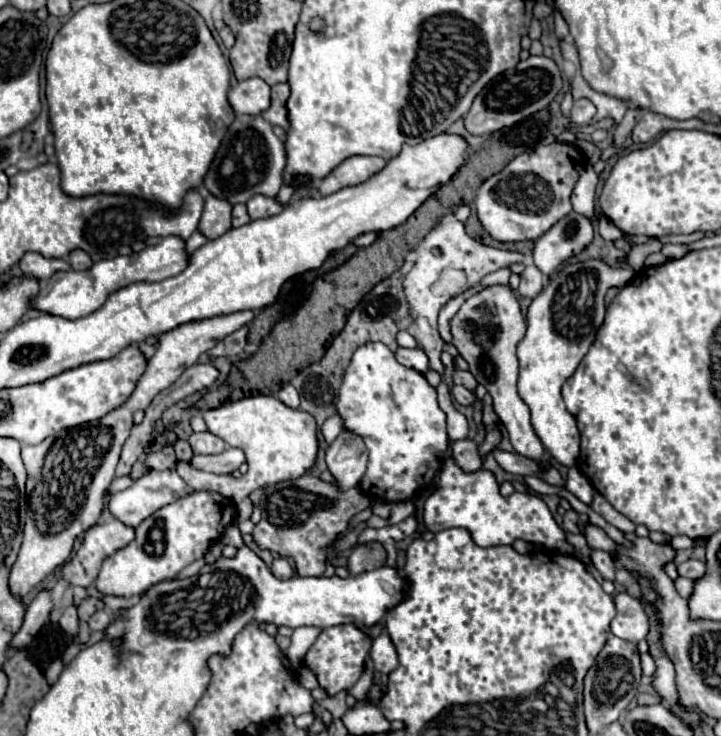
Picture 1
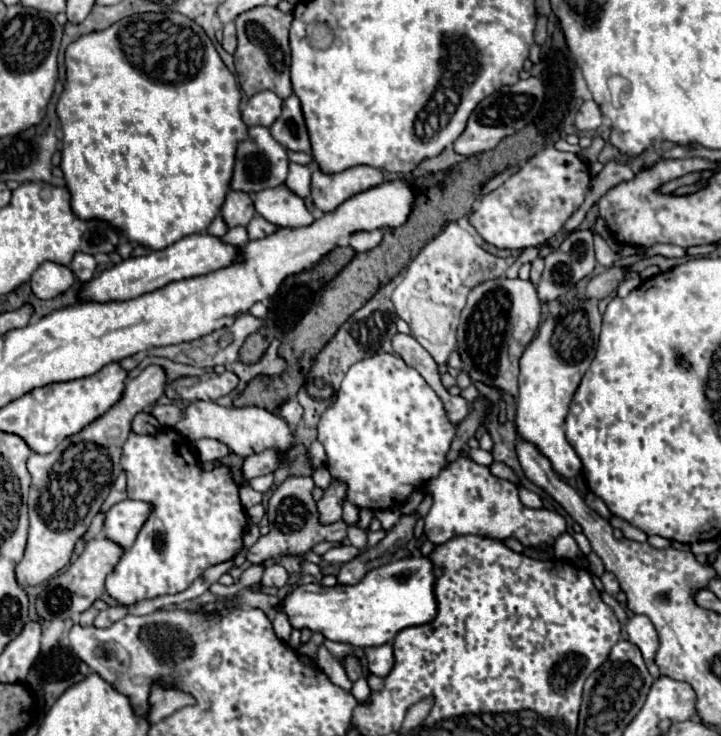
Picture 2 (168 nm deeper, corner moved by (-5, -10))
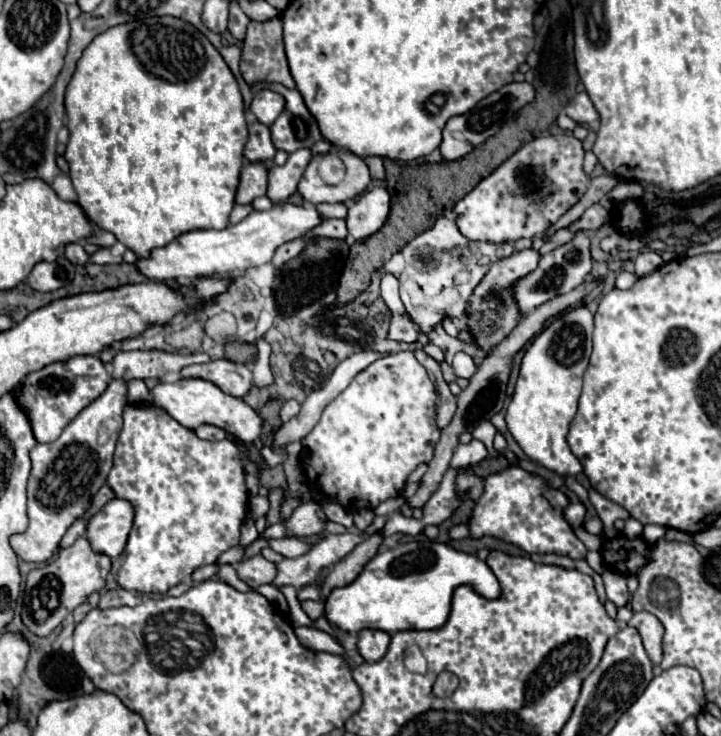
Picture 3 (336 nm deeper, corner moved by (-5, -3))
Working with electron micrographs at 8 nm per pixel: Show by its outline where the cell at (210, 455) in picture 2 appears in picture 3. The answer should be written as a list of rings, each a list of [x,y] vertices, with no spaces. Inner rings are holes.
[[[201,425],[199,429],[195,429],[195,433],[199,439],[205,439],[205,441],[221,441],[227,437],[225,431],[215,425]]]

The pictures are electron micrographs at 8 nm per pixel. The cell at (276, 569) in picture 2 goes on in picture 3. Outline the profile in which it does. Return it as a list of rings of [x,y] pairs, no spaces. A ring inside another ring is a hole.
[[[263,555],[243,559],[235,569],[237,569],[239,579],[243,579],[251,587],[257,587],[263,583],[273,583],[273,579],[277,577],[277,565],[267,561]]]

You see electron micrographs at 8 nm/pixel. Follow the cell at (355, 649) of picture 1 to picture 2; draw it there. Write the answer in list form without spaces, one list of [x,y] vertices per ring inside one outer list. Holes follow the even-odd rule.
[[[349,656],[343,660],[343,666],[345,666],[345,672],[349,676],[349,680],[357,680],[361,676],[361,666],[359,666],[359,660]]]

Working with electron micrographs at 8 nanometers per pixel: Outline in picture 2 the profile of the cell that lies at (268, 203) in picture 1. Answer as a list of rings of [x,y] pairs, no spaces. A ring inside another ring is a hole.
[[[285,184],[279,188],[265,188],[263,192],[255,194],[255,210],[265,220],[281,226],[281,228],[295,228],[307,226],[315,222],[315,216],[305,208],[303,200],[295,196]]]

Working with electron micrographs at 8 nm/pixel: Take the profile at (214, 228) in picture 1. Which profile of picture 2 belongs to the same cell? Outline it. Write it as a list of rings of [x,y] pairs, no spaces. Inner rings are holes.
[[[229,190],[225,204],[221,208],[221,216],[225,218],[229,228],[247,226],[249,220],[255,216],[253,196],[247,196],[247,192],[231,192]]]

